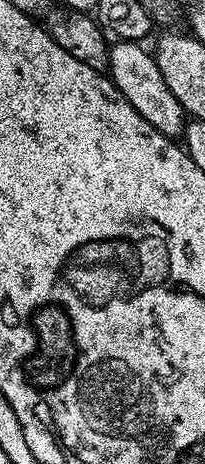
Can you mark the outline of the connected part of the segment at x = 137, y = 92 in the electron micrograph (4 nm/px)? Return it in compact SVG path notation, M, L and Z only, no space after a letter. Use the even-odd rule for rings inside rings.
M116 41L108 50L106 73L120 94L162 135L173 139L181 136L186 124L186 114L178 99L166 87L166 81L162 79L162 73L158 71L156 58L151 52L144 50L145 46L139 41Z

